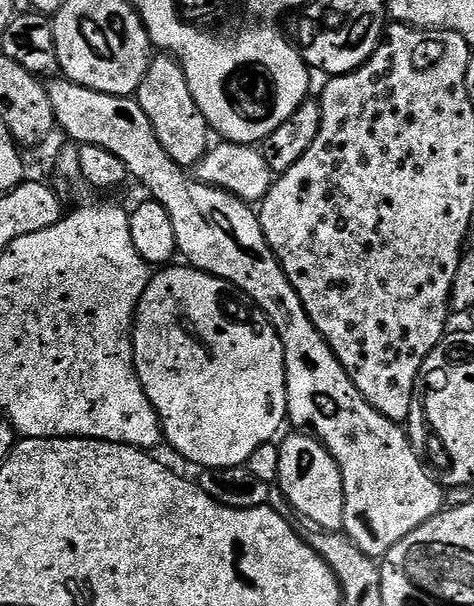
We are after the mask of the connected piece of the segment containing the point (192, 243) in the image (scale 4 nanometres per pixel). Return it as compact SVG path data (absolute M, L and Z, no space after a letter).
M57 76L47 83L50 104L54 108L57 127L68 133L67 137L80 146L97 146L106 148L106 152L114 152L122 164L126 164L129 179L141 182L149 190L151 201L162 204L166 212L170 212L170 220L174 223L174 240L179 257L193 270L201 270L231 282L241 294L247 296L256 307L267 316L270 324L278 332L284 349L284 367L286 368L286 388L288 389L288 417L297 431L307 432L317 438L328 449L330 456L338 464L342 472L342 488L344 489L344 528L348 535L366 556L377 560L394 548L410 532L418 529L423 522L429 520L445 509L445 487L432 477L429 467L417 454L408 438L405 427L398 422L391 422L382 412L378 412L354 388L354 380L342 368L338 356L326 344L322 332L314 328L314 320L306 312L302 300L298 300L298 292L290 284L286 272L274 256L266 236L262 232L260 215L249 203L243 202L238 196L226 192L222 188L214 188L210 184L200 182L185 167L179 166L158 144L158 136L150 124L146 112L142 112L140 103L135 97L114 96L106 92L98 92L86 88L77 82L69 82L63 76Z

